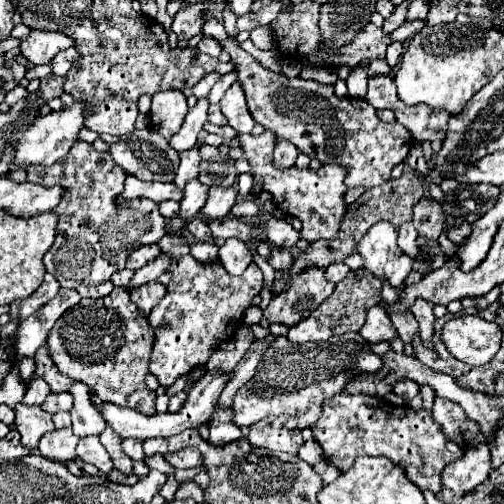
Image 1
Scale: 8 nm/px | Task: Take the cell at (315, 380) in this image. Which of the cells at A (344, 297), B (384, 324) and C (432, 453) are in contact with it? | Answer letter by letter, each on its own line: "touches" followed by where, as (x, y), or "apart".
A: touches (319, 341)
B: touches (362, 337)
C: touches (321, 406)

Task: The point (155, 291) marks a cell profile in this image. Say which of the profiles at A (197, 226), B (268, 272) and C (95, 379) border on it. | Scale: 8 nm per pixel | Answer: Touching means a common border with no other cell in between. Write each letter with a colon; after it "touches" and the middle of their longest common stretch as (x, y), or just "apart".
A: apart
B: apart
C: touches (135, 306)

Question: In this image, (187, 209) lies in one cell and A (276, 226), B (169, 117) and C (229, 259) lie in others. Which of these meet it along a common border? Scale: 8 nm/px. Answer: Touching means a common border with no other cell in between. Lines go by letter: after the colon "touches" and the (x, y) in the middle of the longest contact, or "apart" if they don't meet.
A: apart
B: apart
C: apart

